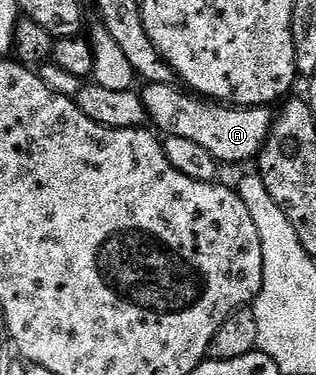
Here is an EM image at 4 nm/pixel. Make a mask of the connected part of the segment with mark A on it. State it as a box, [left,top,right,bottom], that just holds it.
[139,83,275,165]

